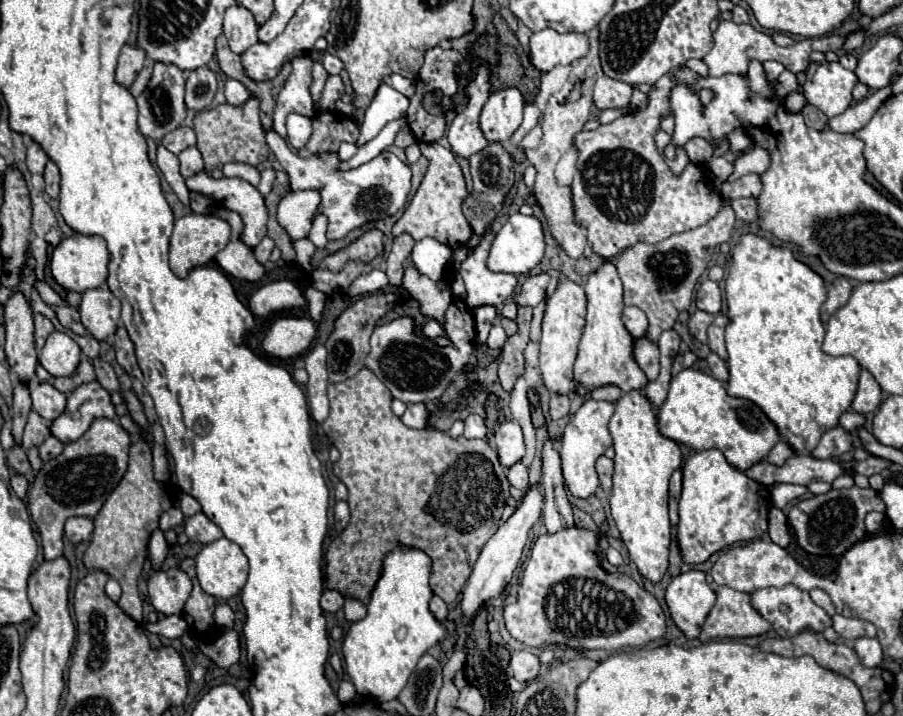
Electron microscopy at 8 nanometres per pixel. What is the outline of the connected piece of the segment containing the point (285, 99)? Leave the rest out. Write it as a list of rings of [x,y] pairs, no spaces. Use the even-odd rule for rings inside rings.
[[[299,56],[293,62],[293,72],[289,76],[289,80],[285,82],[279,98],[277,98],[277,106],[275,106],[275,116],[273,116],[273,130],[277,134],[281,134],[283,138],[287,136],[285,130],[285,120],[291,112],[303,114],[303,116],[313,116],[313,100],[309,94],[309,86],[311,86],[311,68],[313,68],[313,60],[309,56]]]

